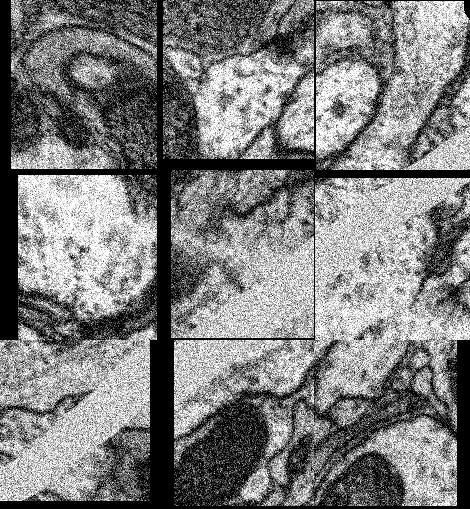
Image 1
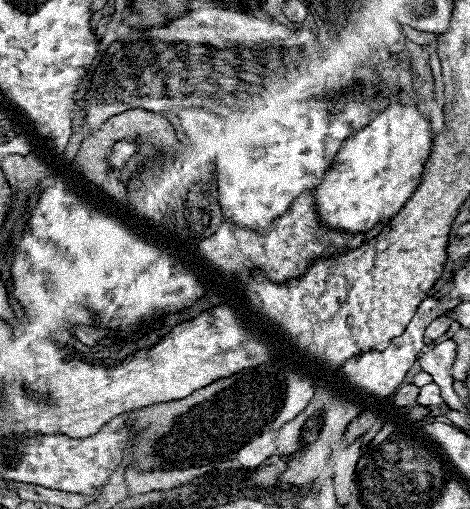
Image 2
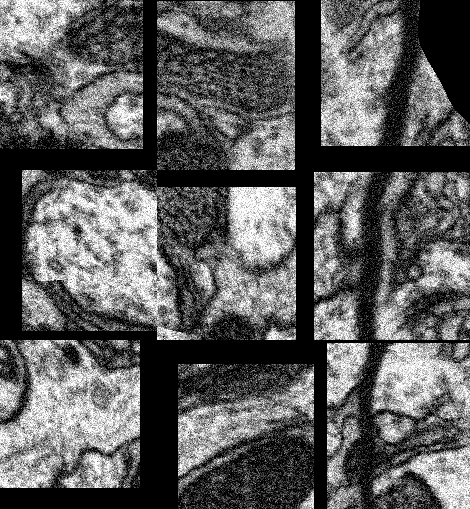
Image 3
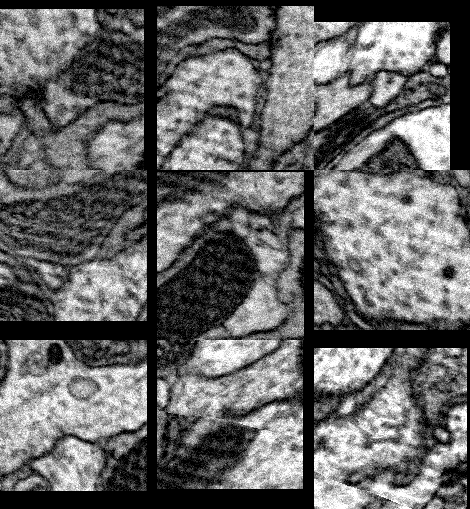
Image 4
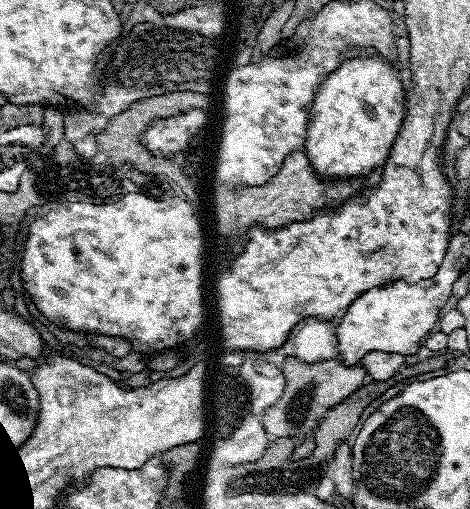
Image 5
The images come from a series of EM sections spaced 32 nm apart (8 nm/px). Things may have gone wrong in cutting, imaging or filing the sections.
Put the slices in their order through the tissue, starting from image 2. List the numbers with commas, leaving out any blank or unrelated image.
2, 1, 5, 3, 4

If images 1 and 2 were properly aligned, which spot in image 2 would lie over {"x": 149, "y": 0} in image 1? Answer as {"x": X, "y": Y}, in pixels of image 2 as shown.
{"x": 173, "y": 51}

